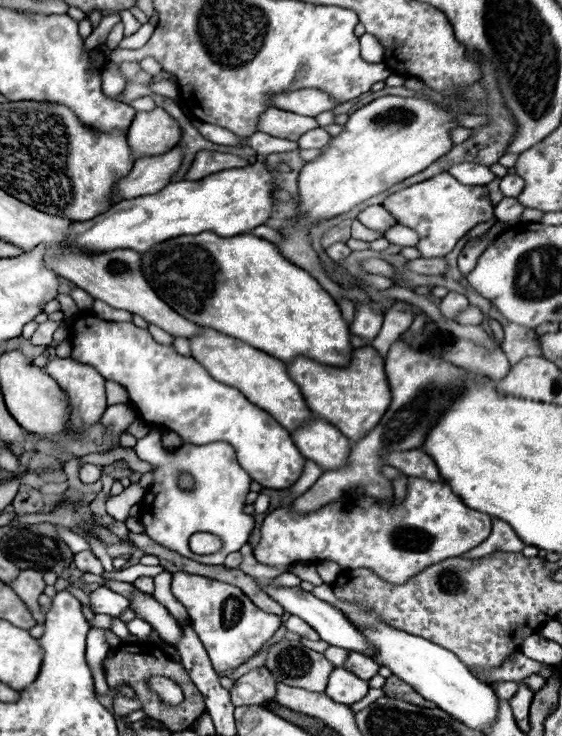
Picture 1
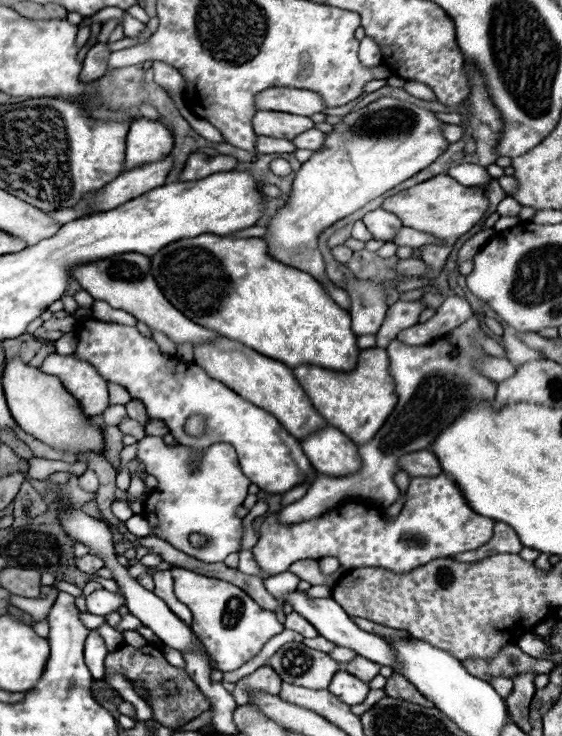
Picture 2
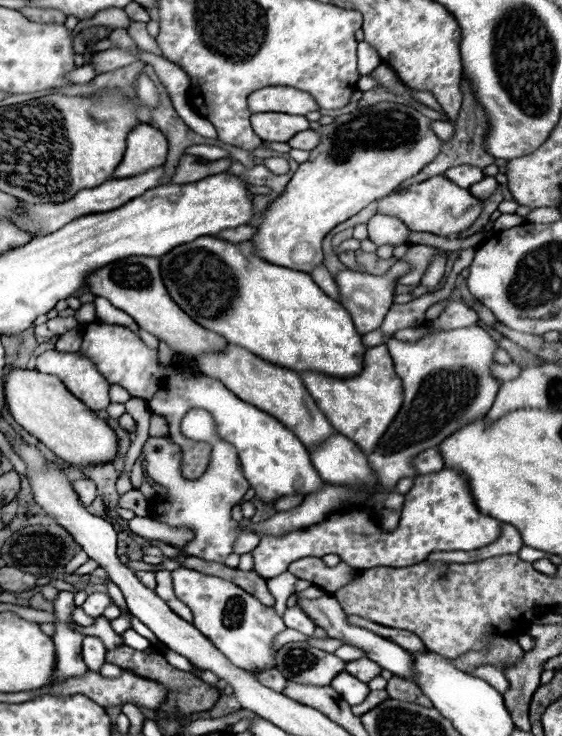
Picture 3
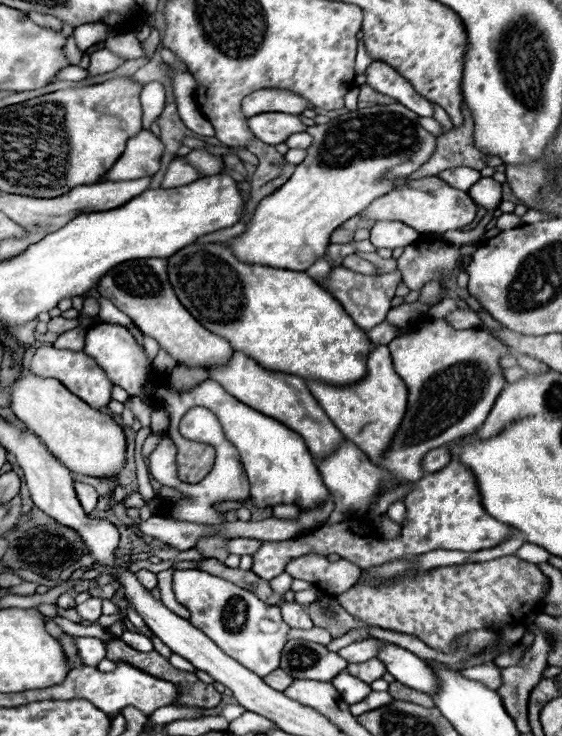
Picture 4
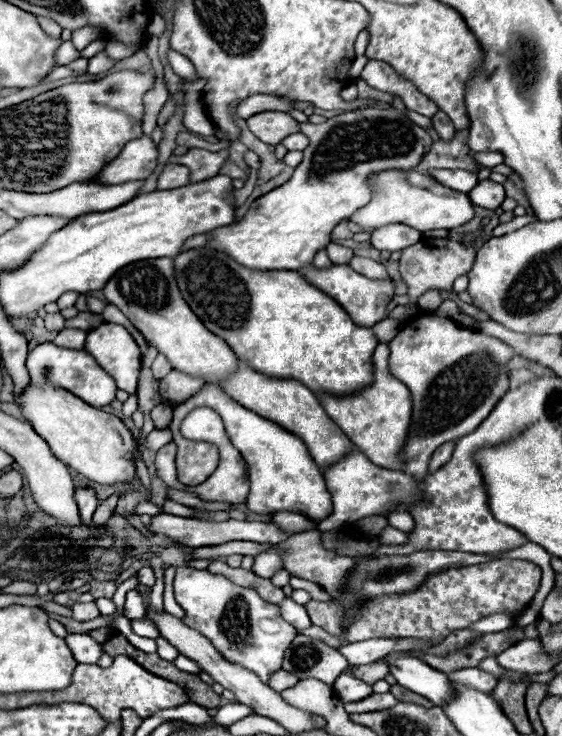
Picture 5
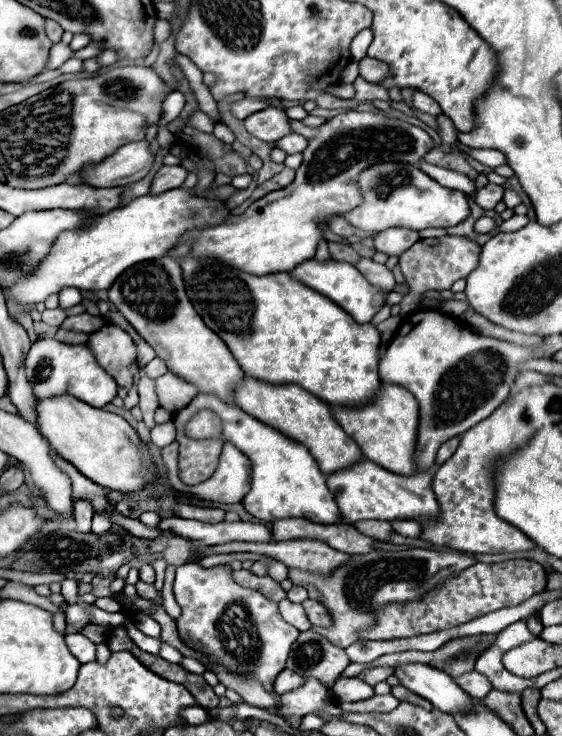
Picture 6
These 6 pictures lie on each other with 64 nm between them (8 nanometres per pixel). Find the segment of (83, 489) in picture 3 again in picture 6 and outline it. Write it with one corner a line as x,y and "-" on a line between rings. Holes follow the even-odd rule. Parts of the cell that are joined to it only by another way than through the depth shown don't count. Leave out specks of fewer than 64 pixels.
88,500
74,502
74,520
76,520
76,530
78,532
90,532
92,516
94,516
94,510
92,510

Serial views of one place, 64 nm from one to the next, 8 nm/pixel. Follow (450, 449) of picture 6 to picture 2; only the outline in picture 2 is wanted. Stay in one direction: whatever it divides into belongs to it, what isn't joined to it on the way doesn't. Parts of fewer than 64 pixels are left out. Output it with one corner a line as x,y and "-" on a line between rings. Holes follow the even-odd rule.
418,450
412,454
400,456
398,466
400,466
400,470
408,472
412,478
414,476
438,476
438,474
442,474
440,462
428,450

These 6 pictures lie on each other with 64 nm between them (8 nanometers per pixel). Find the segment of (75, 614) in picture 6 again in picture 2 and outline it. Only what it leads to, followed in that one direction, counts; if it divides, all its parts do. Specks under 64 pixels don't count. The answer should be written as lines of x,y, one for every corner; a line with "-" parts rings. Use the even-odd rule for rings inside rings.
96,590
90,596
86,596
86,606
90,614
108,616
116,610
120,610
126,604
126,598
122,594
114,594
108,590

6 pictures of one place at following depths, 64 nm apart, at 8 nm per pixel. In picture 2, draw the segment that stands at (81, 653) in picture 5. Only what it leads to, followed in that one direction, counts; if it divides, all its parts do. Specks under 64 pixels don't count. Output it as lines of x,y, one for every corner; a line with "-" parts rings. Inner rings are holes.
90,630
88,638
86,638
84,660
86,660
86,666
92,672
92,678
96,682
104,680
104,658
106,658
106,654
108,654
108,650
106,650
102,636
96,630

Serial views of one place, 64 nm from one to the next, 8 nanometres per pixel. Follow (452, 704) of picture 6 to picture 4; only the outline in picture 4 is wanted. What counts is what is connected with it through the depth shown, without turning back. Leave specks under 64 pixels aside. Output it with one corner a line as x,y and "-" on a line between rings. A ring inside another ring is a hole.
384,642
376,654
376,658
386,666
386,670
404,686
412,686
414,690
434,694
438,690
438,680
432,676
432,670
424,666
424,662
412,652

